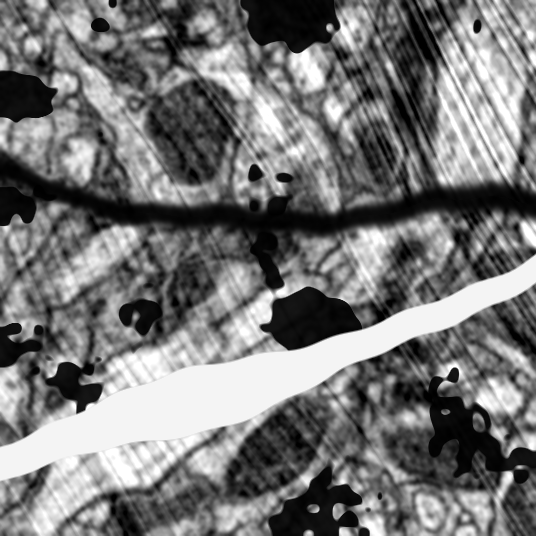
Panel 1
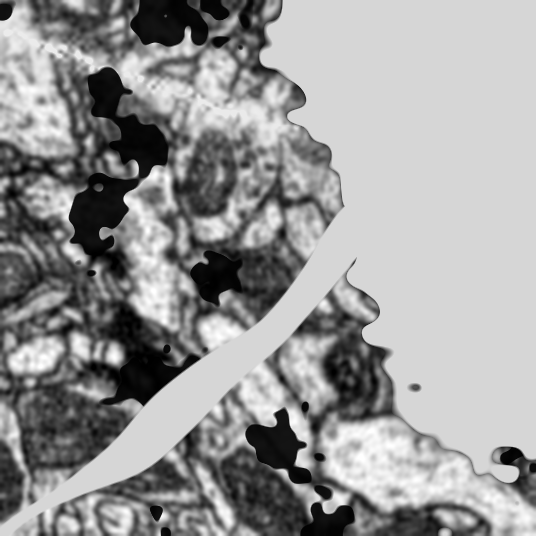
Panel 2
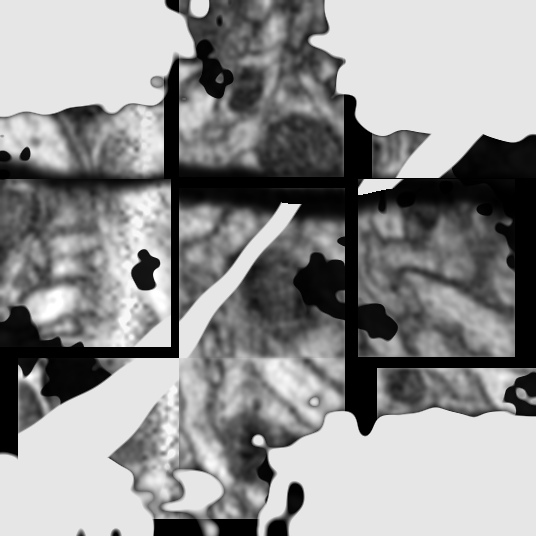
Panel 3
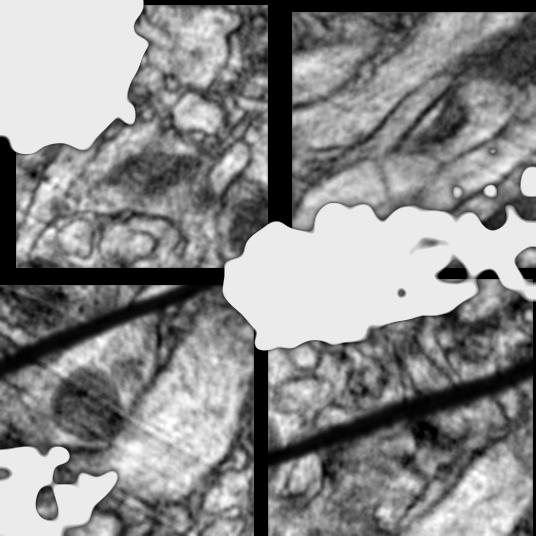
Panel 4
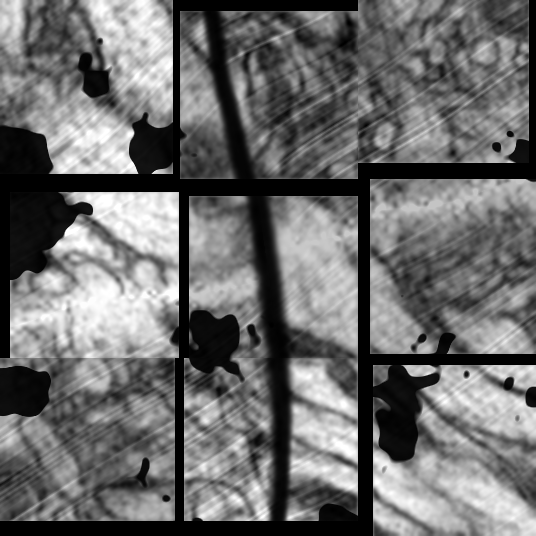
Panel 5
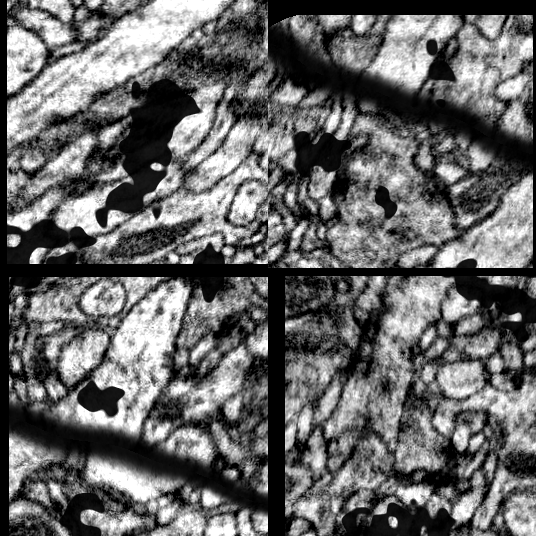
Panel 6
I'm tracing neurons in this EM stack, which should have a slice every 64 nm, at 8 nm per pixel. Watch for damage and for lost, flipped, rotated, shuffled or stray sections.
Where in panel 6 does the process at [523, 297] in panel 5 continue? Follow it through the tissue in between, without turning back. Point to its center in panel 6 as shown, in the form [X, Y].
[54, 35]

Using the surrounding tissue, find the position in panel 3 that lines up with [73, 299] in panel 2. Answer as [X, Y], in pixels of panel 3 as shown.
[78, 248]

